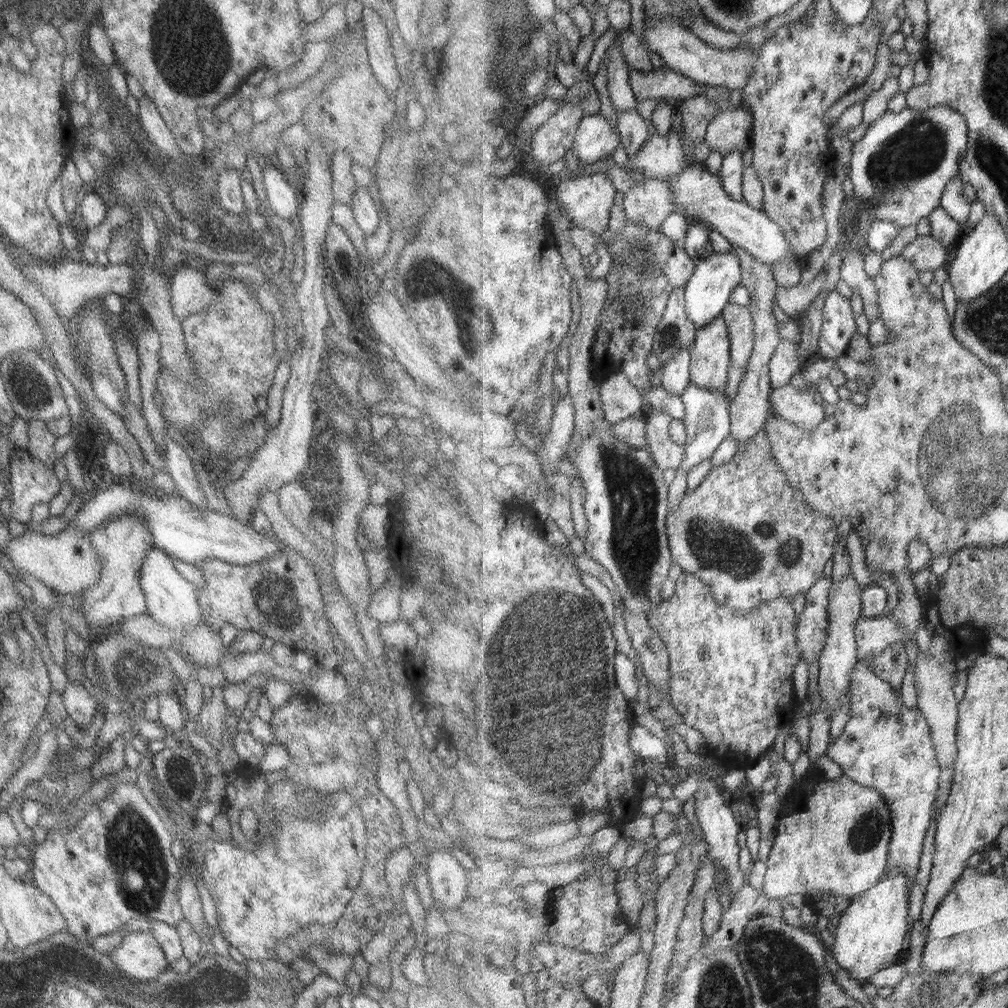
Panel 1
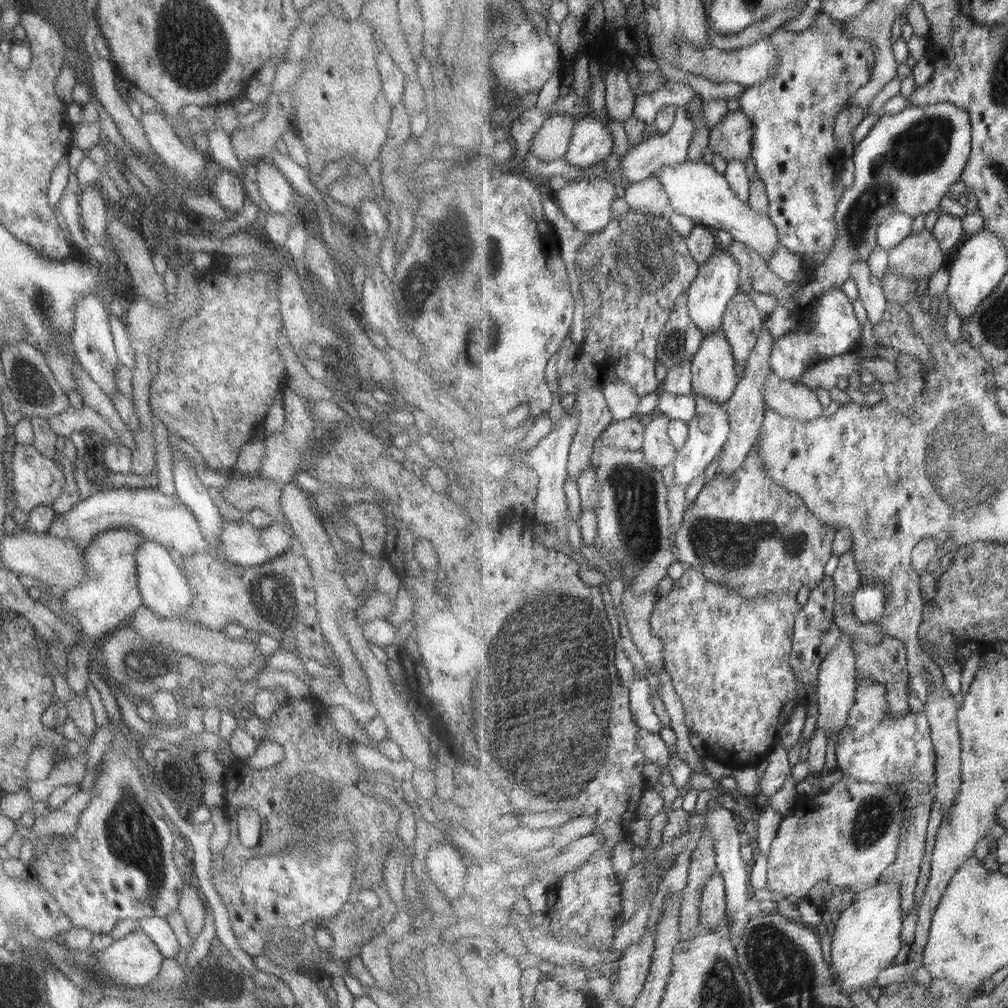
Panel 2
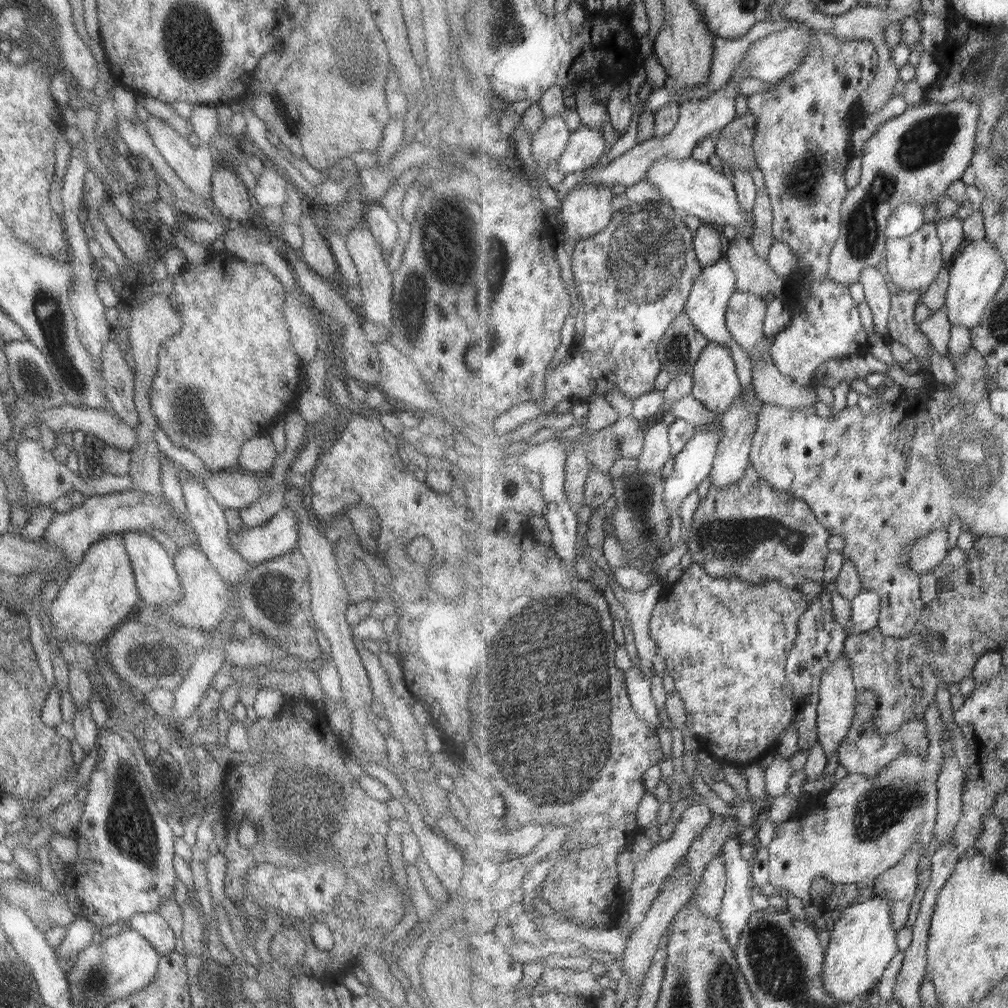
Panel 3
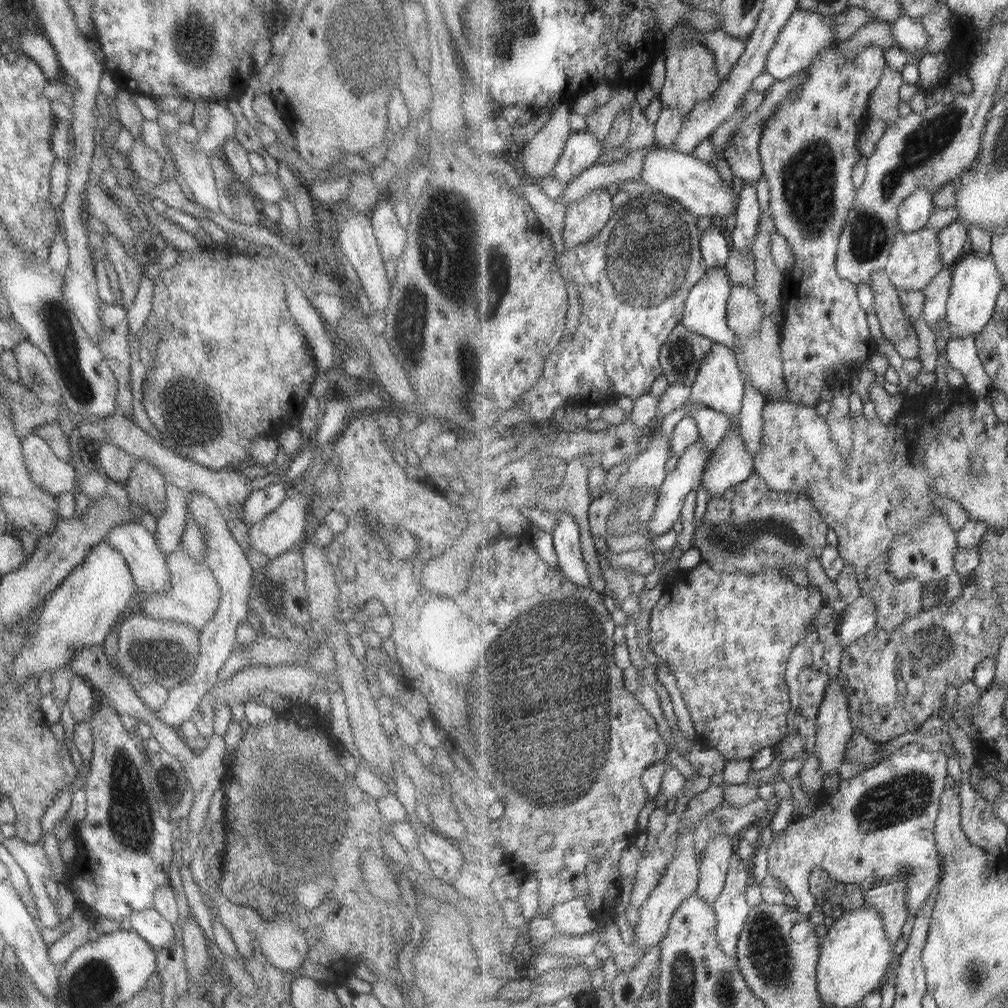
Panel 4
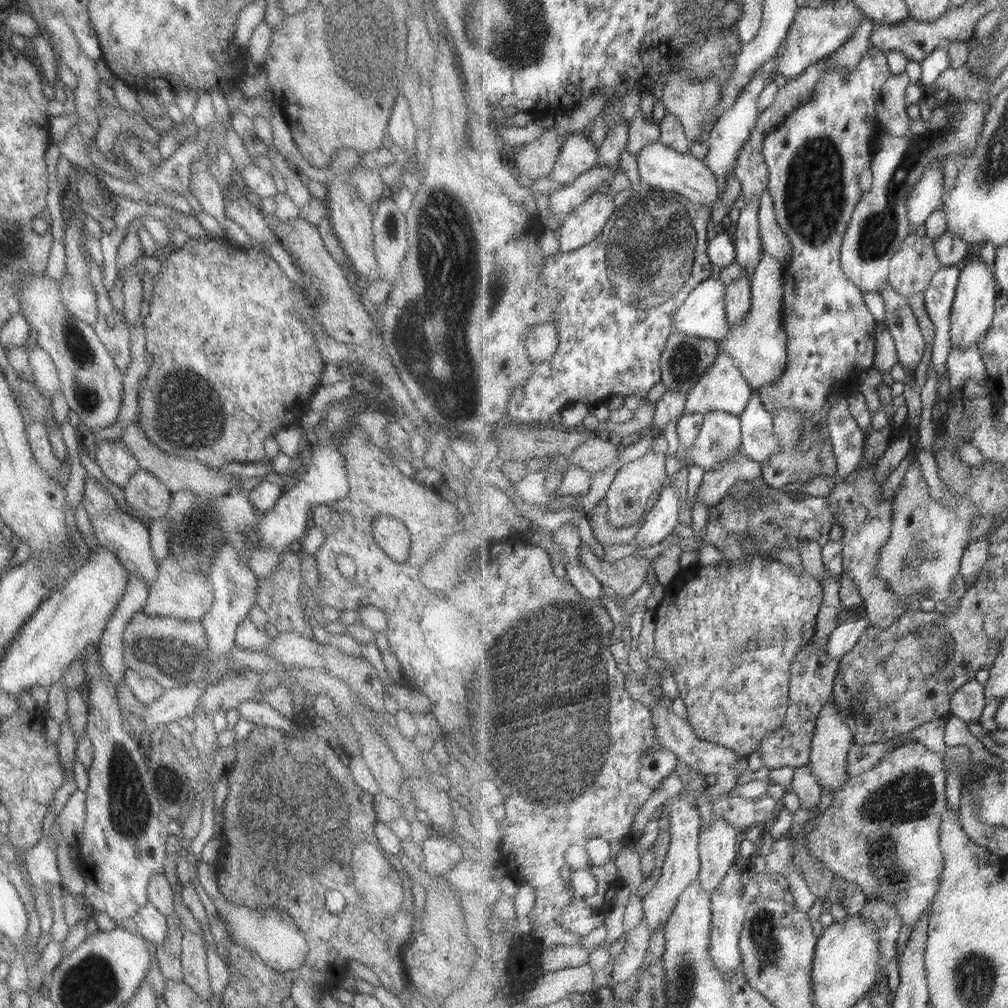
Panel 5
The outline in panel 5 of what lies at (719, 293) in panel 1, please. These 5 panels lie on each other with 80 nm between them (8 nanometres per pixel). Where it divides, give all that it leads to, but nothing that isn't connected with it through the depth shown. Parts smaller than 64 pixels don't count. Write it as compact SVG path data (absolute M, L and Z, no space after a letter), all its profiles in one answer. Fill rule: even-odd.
M716 275L704 280L674 313L675 331L702 339L723 341L732 326L726 317L727 285ZM759 389L754 390L750 403L740 419L743 454L762 463L768 461L778 453L779 449L782 449L774 431L774 415L765 408Z

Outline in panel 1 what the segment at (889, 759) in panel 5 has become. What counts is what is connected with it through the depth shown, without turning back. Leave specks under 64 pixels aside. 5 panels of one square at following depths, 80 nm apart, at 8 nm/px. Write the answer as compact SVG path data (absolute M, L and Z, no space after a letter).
M843 774L841 777L833 780L826 779L819 782L819 790L815 791L813 788L817 788L817 784L811 784L807 782L807 788L803 789L803 785L806 782L803 780L800 782L797 790L795 790L793 796L782 807L782 819L777 826L777 836L774 840L773 848L766 863L768 869L766 872L765 882L763 890L769 898L785 898L785 896L796 896L810 893L812 890L821 890L821 892L828 892L832 896L845 896L849 899L857 897L859 894L863 894L877 886L879 881L882 880L882 876L888 869L888 856L890 855L890 840L894 835L894 821L892 820L892 814L886 800L883 800L882 793L875 788L867 788L866 785L859 784L858 781L853 780L850 776Z

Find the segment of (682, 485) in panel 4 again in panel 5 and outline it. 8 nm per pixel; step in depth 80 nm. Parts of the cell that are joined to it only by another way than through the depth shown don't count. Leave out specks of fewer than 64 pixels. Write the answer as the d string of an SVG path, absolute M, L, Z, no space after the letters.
M665 484L631 544L644 549L663 542L674 533L675 526L679 524L679 512L681 512L681 496L677 488Z

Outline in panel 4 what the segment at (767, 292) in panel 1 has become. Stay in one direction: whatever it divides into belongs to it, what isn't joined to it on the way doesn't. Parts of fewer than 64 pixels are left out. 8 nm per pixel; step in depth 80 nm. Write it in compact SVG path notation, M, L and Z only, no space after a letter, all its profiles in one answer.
M740 425L731 429L711 456L703 480L709 497L722 495L756 472L754 454L745 444L740 429Z

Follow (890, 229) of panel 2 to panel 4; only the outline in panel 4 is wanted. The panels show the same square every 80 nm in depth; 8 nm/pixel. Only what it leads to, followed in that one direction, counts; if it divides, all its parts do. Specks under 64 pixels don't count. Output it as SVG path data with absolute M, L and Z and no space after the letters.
M922 186L913 192L909 199L897 207L897 229L903 232L923 230L933 215L933 196L928 188Z

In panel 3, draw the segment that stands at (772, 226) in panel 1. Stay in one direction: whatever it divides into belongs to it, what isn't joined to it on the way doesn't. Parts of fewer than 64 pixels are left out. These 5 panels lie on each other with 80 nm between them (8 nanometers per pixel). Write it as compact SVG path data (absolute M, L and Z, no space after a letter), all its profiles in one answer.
M663 157L648 171L648 180L655 183L655 186L661 191L662 197L682 217L697 217L721 227L729 224L738 234L744 232L744 236L748 237L750 241L754 237L754 232L756 232L754 216L742 210L734 181L731 182L714 165L695 160L693 157L685 160Z

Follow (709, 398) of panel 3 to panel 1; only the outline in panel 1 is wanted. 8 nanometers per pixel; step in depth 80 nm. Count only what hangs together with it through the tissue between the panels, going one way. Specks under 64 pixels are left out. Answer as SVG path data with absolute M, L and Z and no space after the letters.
M721 316L707 326L698 327L696 339L695 346L691 350L691 381L707 390L725 392L727 383L729 383L730 364L733 362L730 328L726 320Z

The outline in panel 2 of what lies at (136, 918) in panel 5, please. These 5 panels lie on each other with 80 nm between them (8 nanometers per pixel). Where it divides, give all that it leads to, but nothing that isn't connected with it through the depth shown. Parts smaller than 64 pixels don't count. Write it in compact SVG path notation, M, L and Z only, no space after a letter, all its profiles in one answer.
M148 916L139 921L139 931L149 937L161 953L163 959L174 958L178 953L178 942L168 922L157 916Z

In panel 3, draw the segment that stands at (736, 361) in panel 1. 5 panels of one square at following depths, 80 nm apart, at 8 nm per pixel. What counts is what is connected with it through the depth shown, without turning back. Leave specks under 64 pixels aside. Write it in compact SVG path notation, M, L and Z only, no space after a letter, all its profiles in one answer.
M737 291L731 297L726 312L726 323L732 338L748 355L764 338L767 311L768 305L764 297L752 292Z

